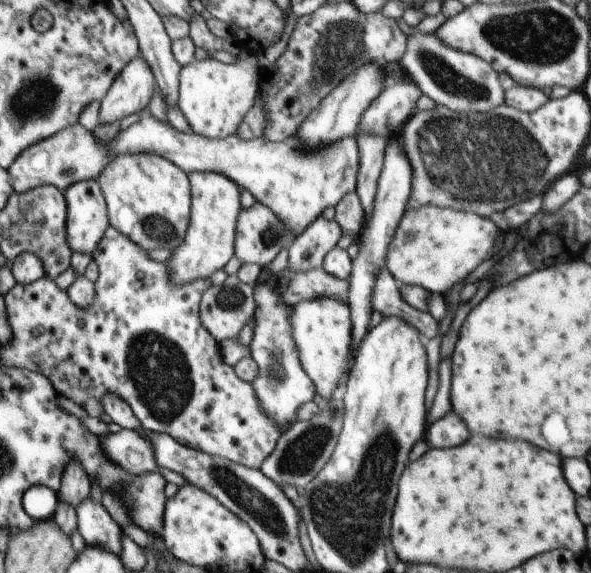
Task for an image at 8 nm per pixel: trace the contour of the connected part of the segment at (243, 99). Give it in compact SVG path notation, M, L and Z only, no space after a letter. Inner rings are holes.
M239 50L234 63L224 63L212 58L193 60L182 66L179 75L179 97L177 108L186 118L190 129L208 139L224 139L237 132L248 110L253 108L255 97L260 93L259 82L263 80L258 66L257 53L253 50Z

